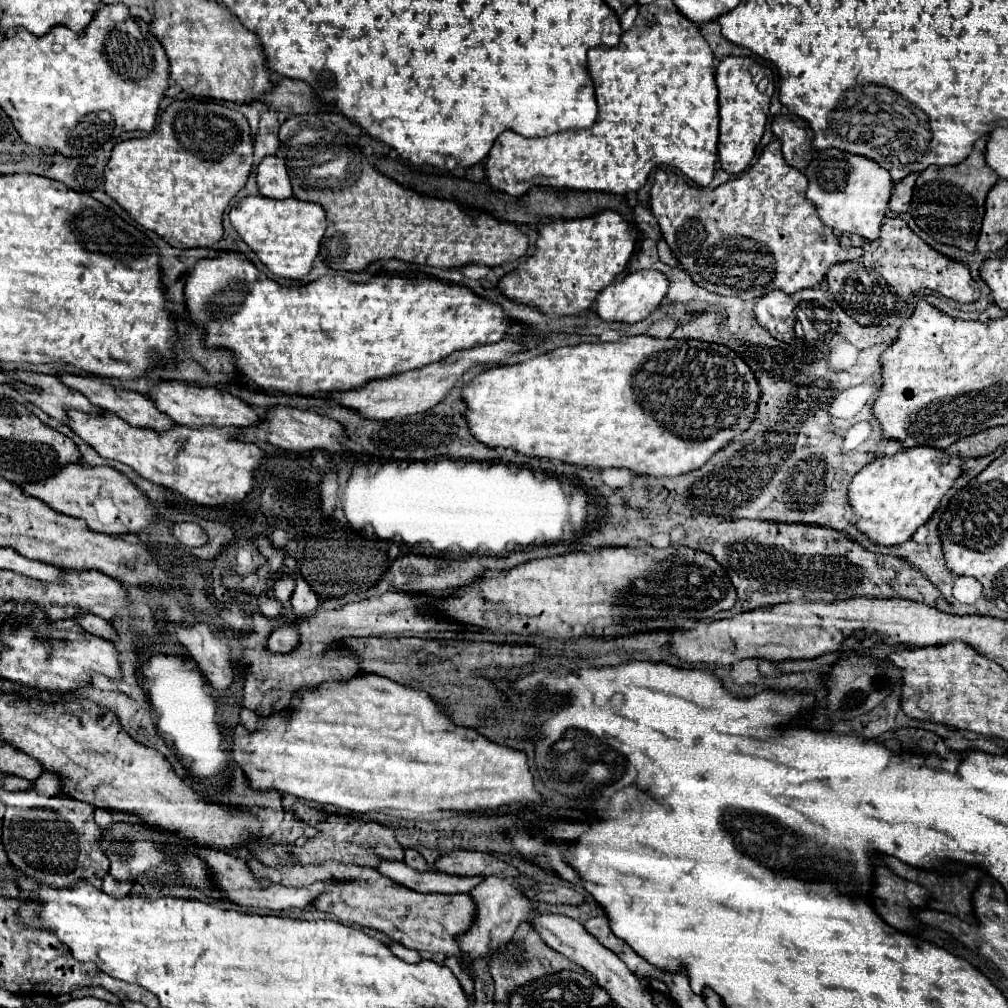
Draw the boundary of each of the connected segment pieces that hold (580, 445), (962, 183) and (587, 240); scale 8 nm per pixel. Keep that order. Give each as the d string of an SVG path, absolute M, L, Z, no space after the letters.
M638 335L638 337L626 337L618 343L582 343L576 347L560 347L552 353L540 355L524 363L490 367L484 373L480 373L470 385L464 387L462 397L468 405L466 417L472 435L488 447L514 447L524 455L560 459L582 467L592 467L592 465L596 469L626 467L636 471L638 475L662 477L662 475L684 475L700 469L716 451L724 449L728 443L734 441L734 437L742 435L754 421L754 413L758 411L758 401L762 397L762 391L758 389L754 371L746 365L746 361L742 361L738 353L732 353L732 349L726 349L724 345L706 343L698 339L658 339L650 335Z
M980 141L976 143L976 147L972 149L972 153L960 163L960 165L946 165L946 167L928 167L924 169L914 185L914 195L912 195L912 205L910 205L910 217L914 221L916 227L920 227L924 233L930 235L932 243L942 243L942 245L954 245L960 247L968 253L976 251L976 239L980 233L980 223L984 217L984 199L986 193L990 191L990 187L994 183L998 183L998 175L986 165L986 157L984 151L978 147Z
M602 211L594 217L584 219L554 219L542 227L540 237L536 241L536 251L522 263L518 269L504 275L498 283L502 293L518 303L528 303L538 307L548 317L562 317L562 315L578 315L586 311L598 293L608 287L616 275L620 275L634 251L634 239L630 237L628 223L614 211Z

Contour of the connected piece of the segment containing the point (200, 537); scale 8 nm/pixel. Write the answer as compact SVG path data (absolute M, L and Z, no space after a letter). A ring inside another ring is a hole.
M172 523L170 531L180 543L188 547L204 547L208 543L208 535L198 523Z

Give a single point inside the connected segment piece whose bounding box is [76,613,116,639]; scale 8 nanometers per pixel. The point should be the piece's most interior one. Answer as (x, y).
(97, 625)

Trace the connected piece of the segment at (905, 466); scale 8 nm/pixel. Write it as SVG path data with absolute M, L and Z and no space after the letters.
M910 447L900 449L896 455L878 457L868 463L848 487L850 505L858 517L856 527L874 543L900 545L924 525L940 505L940 499L962 475L964 459L960 455L950 457L946 463L934 461L934 447Z

